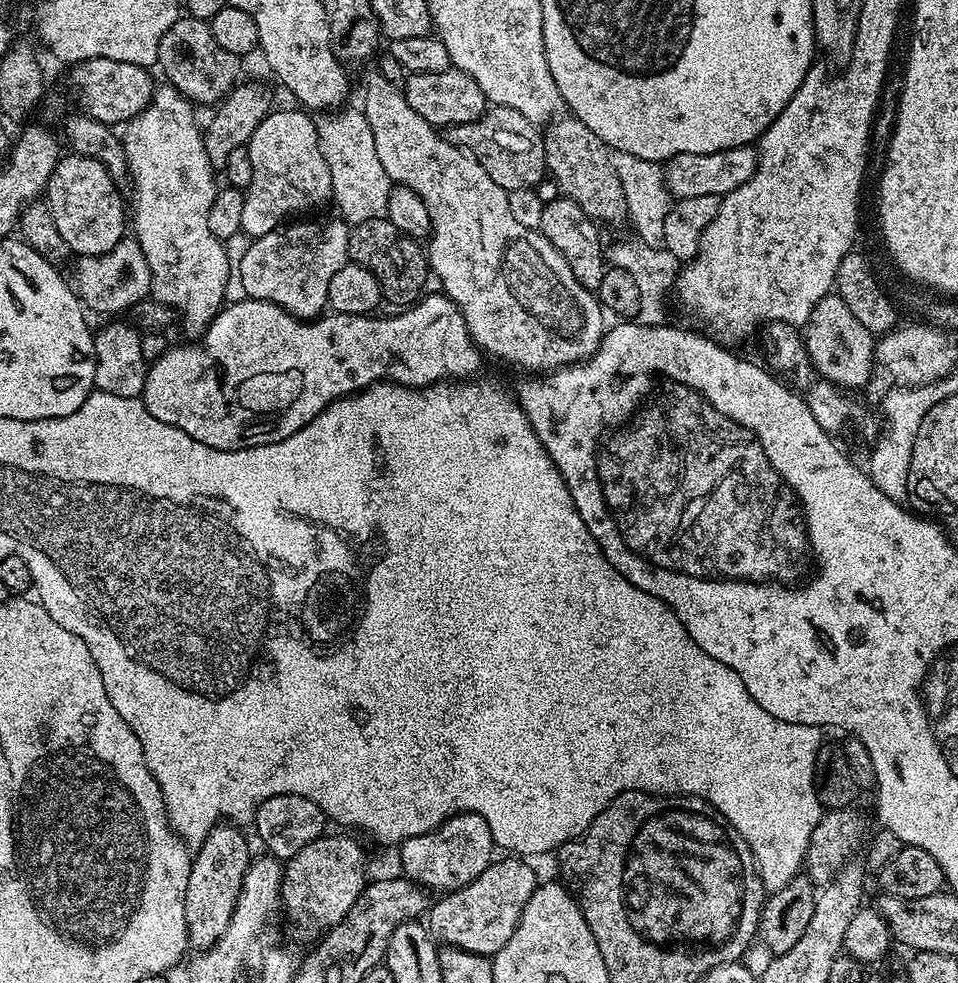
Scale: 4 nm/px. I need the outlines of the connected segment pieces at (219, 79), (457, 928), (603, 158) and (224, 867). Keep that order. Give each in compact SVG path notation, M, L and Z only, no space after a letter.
M187 14L181 15L180 19L174 22L174 26L170 26L166 34L162 34L156 64L164 71L163 79L196 106L219 104L241 79L241 57L230 54L230 50L222 50L222 46L214 42L209 21L199 20Z
M493 859L474 882L441 895L440 901L429 907L426 927L441 945L491 958L506 946L506 942L510 942L510 934L514 934L524 907L536 890L538 877L527 859L504 859L508 860Z
M571 114L561 115L543 129L544 167L549 177L556 179L563 195L578 202L591 220L604 224L616 224L627 217L626 194L622 194L622 182L617 165L612 165L613 153L608 145Z
M221 822L210 830L206 842L202 842L195 849L190 870L190 882L186 888L186 930L188 931L188 943L193 949L203 950L211 944L216 944L222 934L226 934L226 928L230 926L230 918L236 909L236 903L240 898L242 882L246 878L246 870L250 863L248 856L248 840L243 836L241 829L231 822Z

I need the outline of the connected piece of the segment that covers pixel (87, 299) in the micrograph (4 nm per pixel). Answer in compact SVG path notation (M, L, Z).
M125 238L101 256L76 256L76 280L74 291L85 309L96 312L124 314L140 300L149 299L152 290L150 266L146 266L146 254L135 238Z

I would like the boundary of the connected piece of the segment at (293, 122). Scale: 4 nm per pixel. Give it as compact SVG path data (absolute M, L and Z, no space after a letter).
M295 111L269 112L246 145L254 178L244 192L240 230L251 238L275 232L285 222L299 217L299 212L308 212L333 199L332 176L319 148L316 121L307 111Z

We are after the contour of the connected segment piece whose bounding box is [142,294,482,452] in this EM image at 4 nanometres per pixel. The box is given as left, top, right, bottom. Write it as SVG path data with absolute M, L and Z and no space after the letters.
M428 294L417 300L415 304L397 312L400 312L397 316L375 316L372 314L347 316L337 312L335 314L324 314L310 321L291 316L284 308L279 308L278 305L265 300L247 298L237 304L229 304L220 309L220 313L210 322L210 326L204 331L203 336L195 342L184 342L188 344L182 345L181 348L169 347L156 361L150 364L148 377L144 383L144 395L142 397L144 405L146 410L150 410L150 414L154 414L154 418L158 418L158 422L166 422L170 426L190 434L190 438L202 442L207 448L237 452L243 448L257 448L258 446L282 442L286 438L290 438L290 434L306 427L319 412L324 408L329 408L341 396L351 396L377 382L395 382L407 388L425 388L431 384L451 380L459 382L465 378L475 377L479 373L476 371L480 368L481 349L476 347L472 335L468 333L464 315L460 313L458 306L451 298L443 294L437 294L437 296Z

